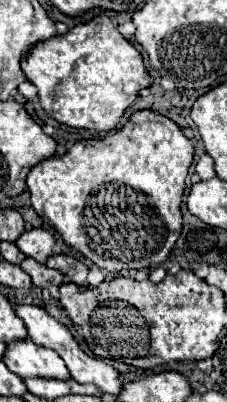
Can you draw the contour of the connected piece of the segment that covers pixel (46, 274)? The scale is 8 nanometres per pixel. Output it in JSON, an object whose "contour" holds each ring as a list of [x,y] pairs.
{"contour":[[[24,258],[24,262],[20,264],[20,268],[32,278],[32,284],[40,286],[40,288],[48,288],[50,282],[56,284],[56,286],[60,286],[62,280],[64,280],[64,276],[58,270],[52,270],[52,268],[44,266],[44,264],[40,264],[40,262],[32,260],[32,258]]]}

